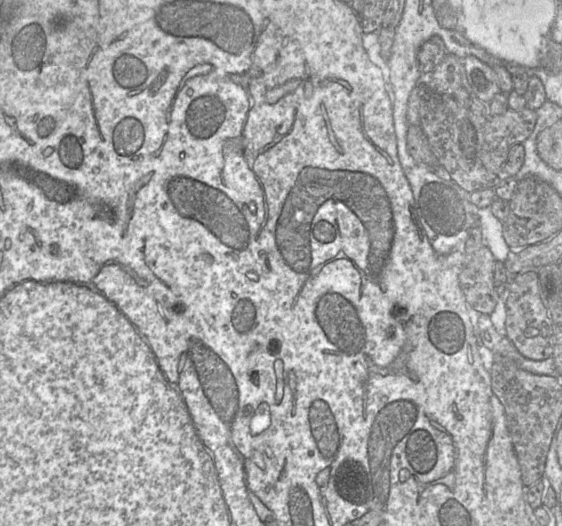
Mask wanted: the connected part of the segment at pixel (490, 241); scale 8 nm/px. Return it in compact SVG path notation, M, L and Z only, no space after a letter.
M491 207L479 208L478 219L482 227L483 245L487 246L496 260L504 262L511 250L503 238L503 223L496 218Z

